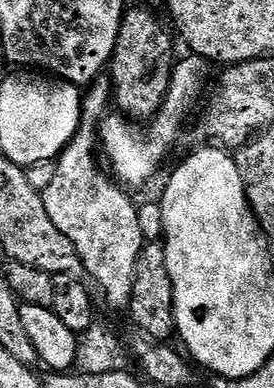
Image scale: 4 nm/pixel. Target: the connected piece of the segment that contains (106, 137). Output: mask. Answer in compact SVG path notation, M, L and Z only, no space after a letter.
M186 55L187 58L172 65L169 90L165 100L155 117L150 119L146 127L145 140L137 140L137 129L130 121L118 113L110 113L99 126L100 149L108 158L113 172L112 175L126 187L137 188L147 183L158 170L171 146L176 142L185 122L192 114L195 106L200 105L206 93L207 80L213 70L209 61L199 55Z

